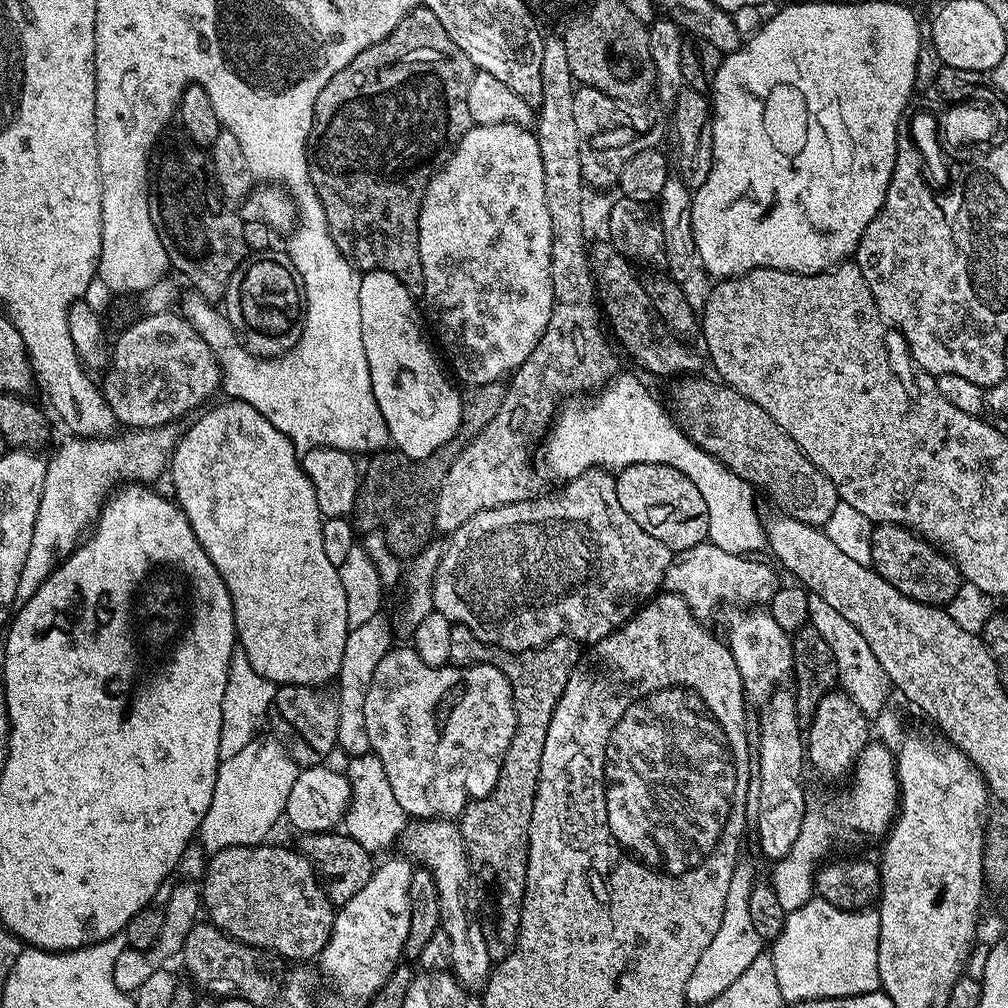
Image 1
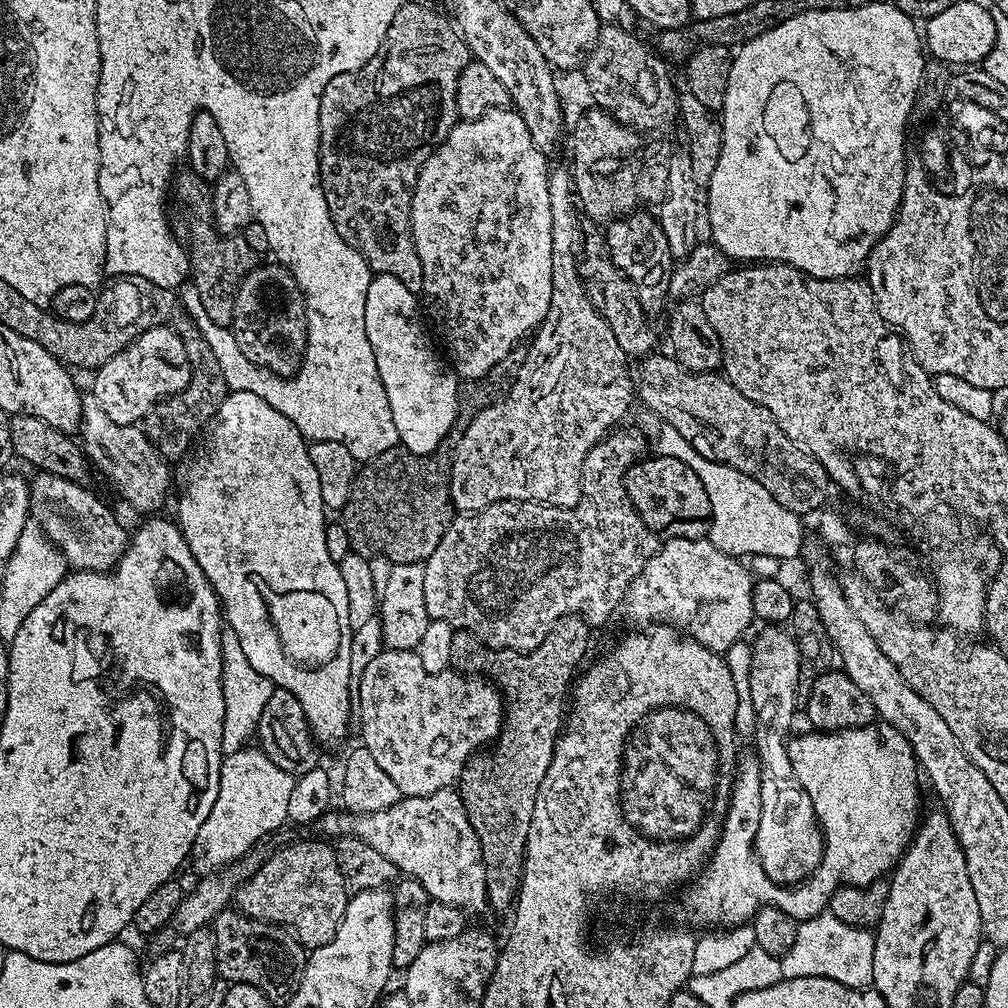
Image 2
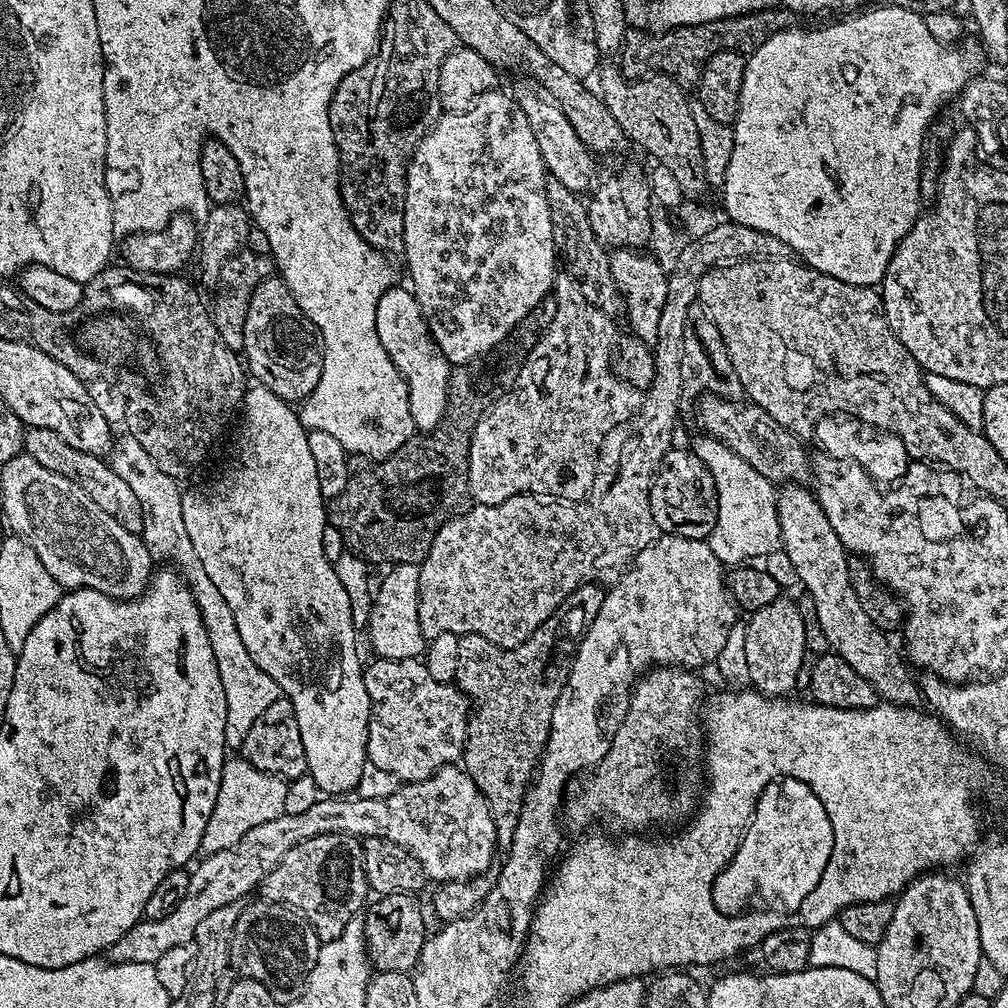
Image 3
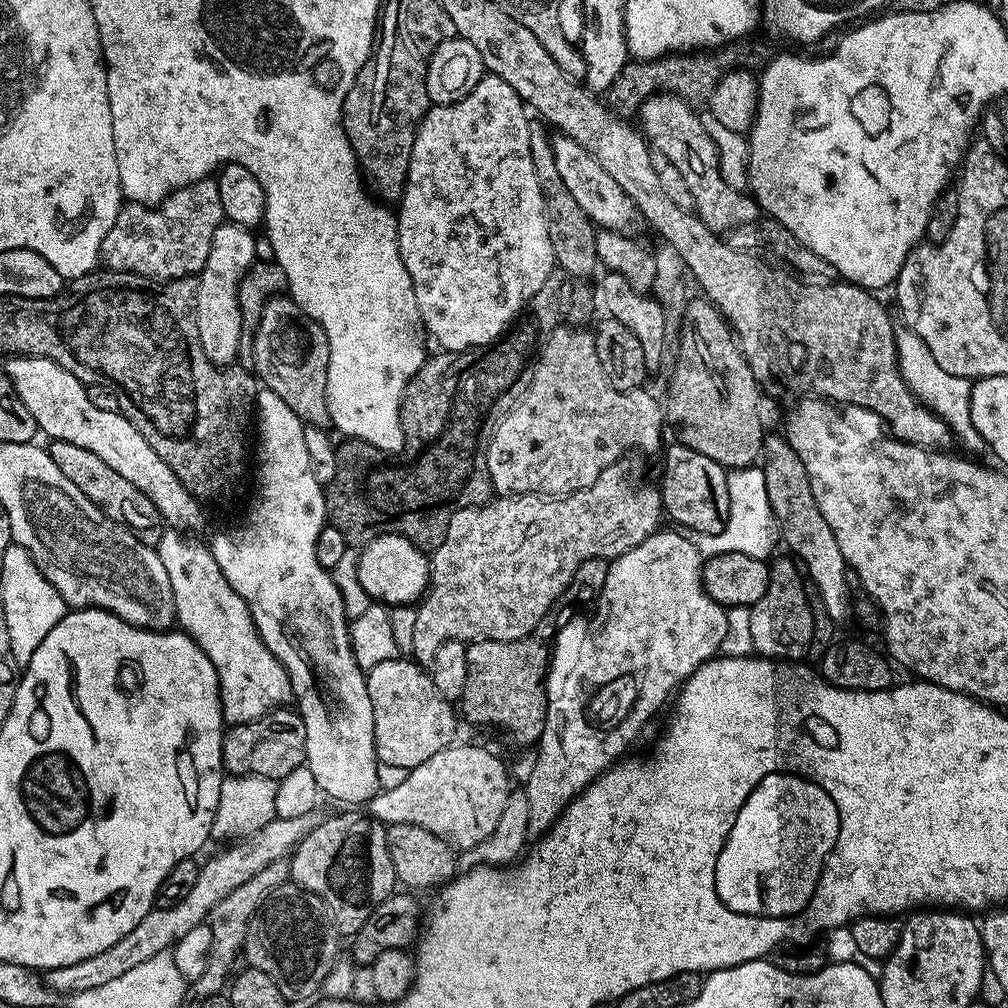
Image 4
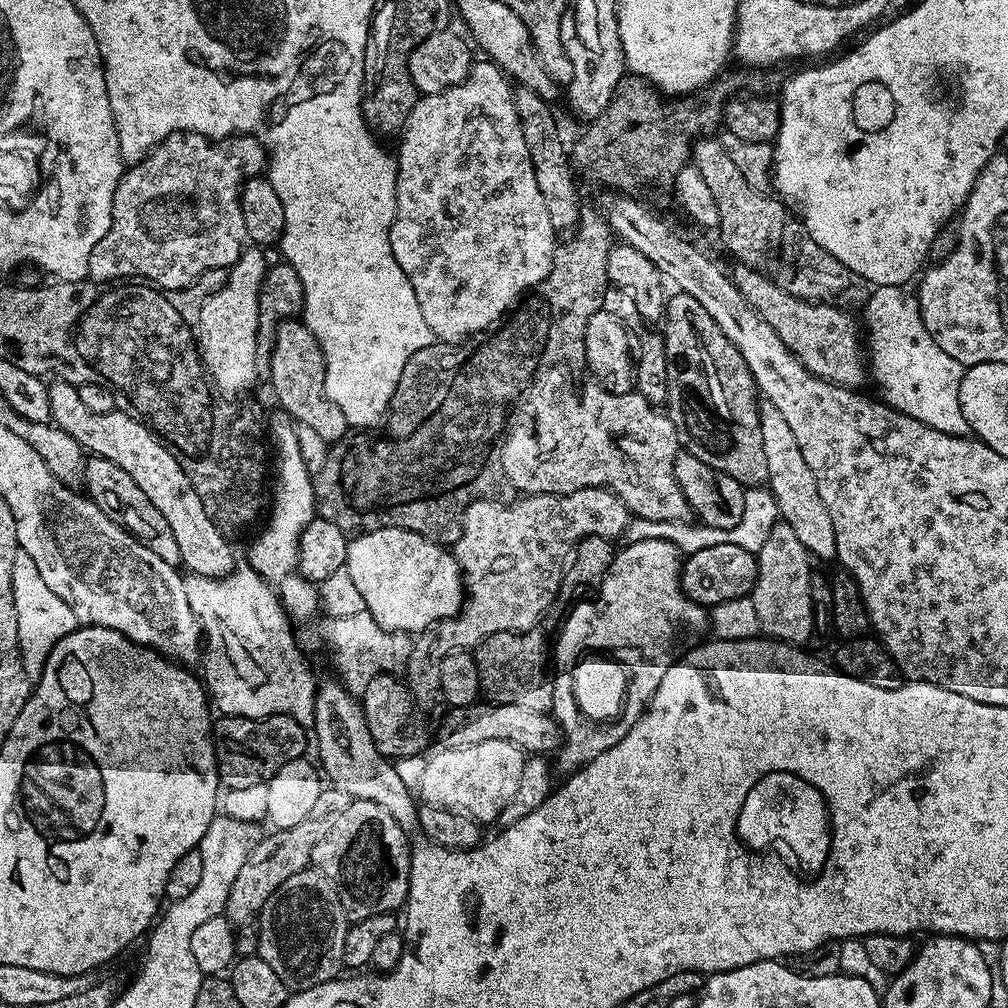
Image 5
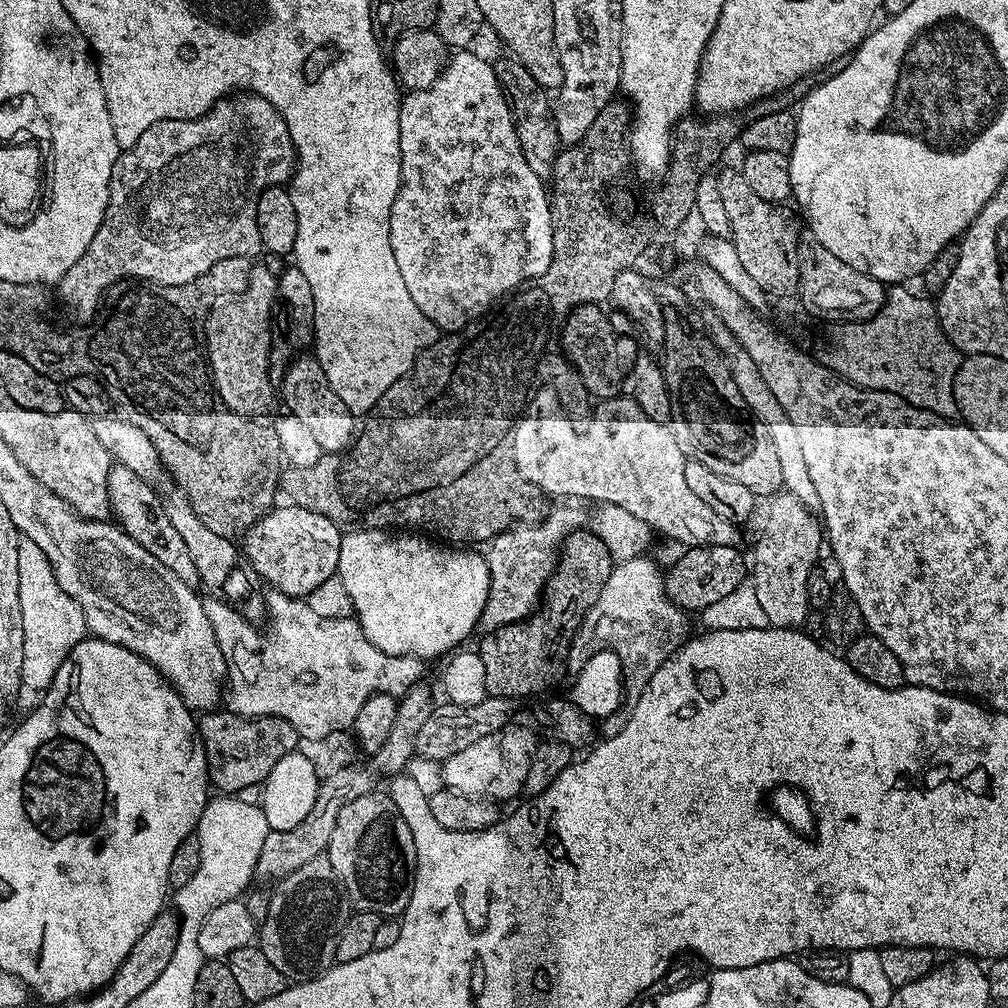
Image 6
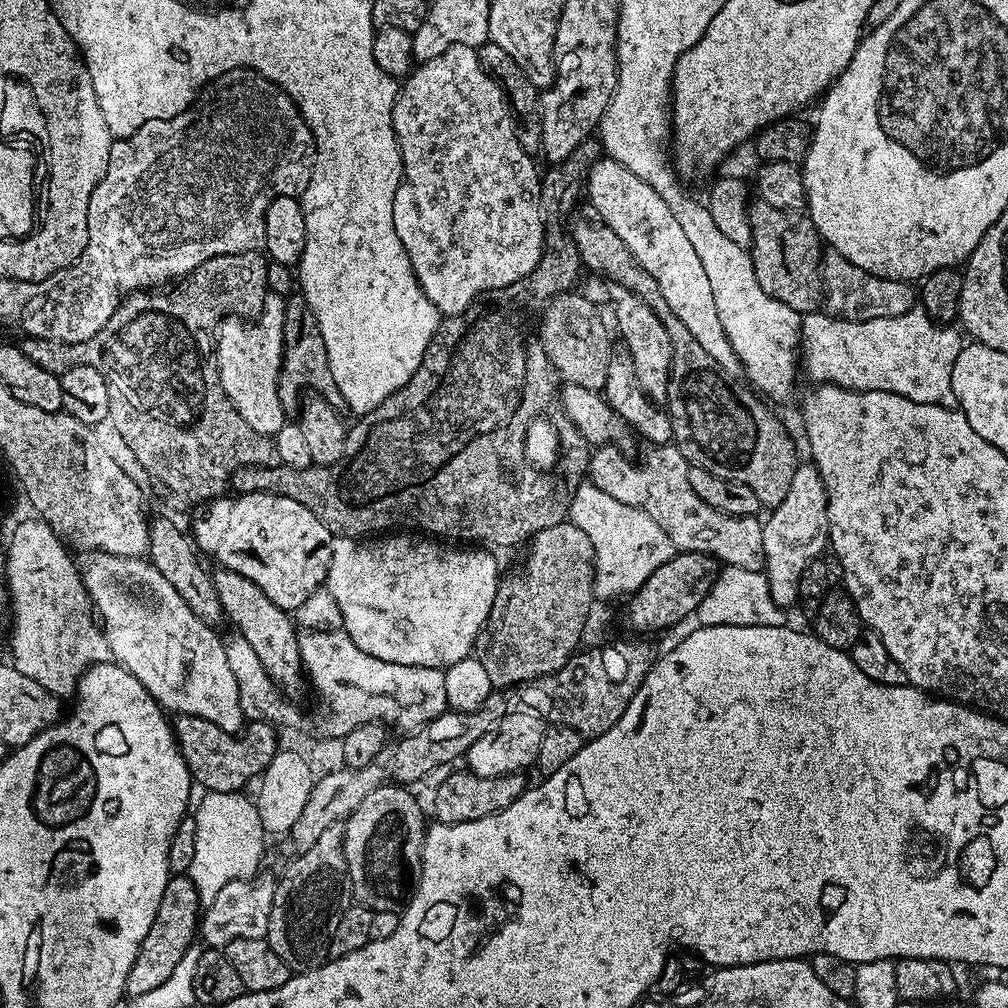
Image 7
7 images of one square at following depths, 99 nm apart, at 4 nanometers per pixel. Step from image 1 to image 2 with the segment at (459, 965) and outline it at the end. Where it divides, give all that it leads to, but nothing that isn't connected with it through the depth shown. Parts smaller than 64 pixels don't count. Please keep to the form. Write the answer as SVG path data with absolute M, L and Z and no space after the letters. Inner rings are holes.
M443 788L429 796L406 796L389 809L376 813L339 811L329 810L319 818L318 826L325 837L355 836L366 842L366 846L374 846L382 858L395 866L397 873L422 882L433 901L463 910L485 907L486 866L482 862L478 834L470 826L459 791Z

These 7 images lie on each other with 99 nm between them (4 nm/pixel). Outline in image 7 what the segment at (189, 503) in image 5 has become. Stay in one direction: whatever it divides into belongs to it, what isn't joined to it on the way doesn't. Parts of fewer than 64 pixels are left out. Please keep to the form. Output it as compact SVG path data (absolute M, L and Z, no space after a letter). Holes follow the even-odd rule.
M220 566L212 572L212 581L218 590L227 621L232 622L242 639L250 642L254 654L258 654L258 662L262 662L267 676L275 682L277 688L289 697L296 698L306 688L306 676L300 657L298 628L293 617L285 609L274 606L274 602L270 602L270 598L266 598L266 594L262 594L262 590L250 582L250 578L242 578L242 574L234 574Z

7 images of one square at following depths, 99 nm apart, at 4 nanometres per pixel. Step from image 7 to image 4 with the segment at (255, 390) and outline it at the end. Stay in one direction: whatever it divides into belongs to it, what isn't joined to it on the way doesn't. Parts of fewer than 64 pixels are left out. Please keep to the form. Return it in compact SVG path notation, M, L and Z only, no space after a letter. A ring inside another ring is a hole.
M227 222L220 224L218 230L214 230L214 238L210 242L210 254L198 273L196 280L198 338L202 342L206 358L210 358L210 362L217 366L232 366L237 363L236 355L240 352L240 339L246 336L242 310L238 302L238 290L242 278L252 269L253 264L257 263L256 239L251 228Z

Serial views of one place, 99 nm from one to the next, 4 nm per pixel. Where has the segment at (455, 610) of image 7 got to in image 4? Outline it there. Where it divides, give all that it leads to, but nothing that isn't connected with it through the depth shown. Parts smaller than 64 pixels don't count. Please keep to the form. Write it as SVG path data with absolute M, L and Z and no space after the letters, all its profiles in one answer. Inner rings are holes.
M379 536L363 545L359 553L358 582L362 582L362 590L366 590L369 598L385 606L415 605L428 591L429 579L430 560L425 549L405 536Z

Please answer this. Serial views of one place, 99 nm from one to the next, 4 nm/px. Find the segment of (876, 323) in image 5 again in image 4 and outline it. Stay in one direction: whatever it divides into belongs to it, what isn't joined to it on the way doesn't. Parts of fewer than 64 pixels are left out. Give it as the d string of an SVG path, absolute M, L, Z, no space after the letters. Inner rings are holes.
M900 330L896 333L896 357L902 378L910 391L934 415L947 422L953 437L959 443L961 440L969 448L967 449L969 453L980 451L983 453L986 448L984 439L982 434L978 434L974 426L974 417L970 415L970 394L973 381L950 374L950 370L942 370L942 366L934 362L934 354L930 354L930 346L926 346L922 338L918 338L916 334L907 330Z

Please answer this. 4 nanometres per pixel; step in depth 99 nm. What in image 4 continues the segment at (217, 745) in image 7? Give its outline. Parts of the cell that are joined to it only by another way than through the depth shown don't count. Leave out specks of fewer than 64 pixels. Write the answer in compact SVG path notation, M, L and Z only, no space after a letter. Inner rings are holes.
M285 706L251 720L248 724L231 725L224 733L222 758L225 773L234 776L261 776L279 781L306 764L306 726L299 711Z

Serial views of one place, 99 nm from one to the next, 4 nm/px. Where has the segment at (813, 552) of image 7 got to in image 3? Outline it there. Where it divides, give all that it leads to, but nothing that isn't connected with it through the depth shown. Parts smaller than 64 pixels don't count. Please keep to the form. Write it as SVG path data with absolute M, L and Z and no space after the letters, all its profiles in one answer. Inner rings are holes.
M781 598L762 606L746 620L746 666L750 666L749 683L765 696L782 698L791 692L804 668L806 626L802 622L800 605L795 599ZM804 668L804 669L803 669Z

